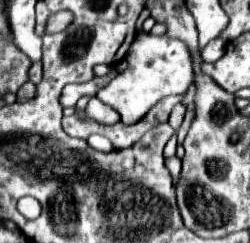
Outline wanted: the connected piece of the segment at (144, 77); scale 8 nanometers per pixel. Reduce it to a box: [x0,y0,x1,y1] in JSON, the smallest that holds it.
[96,31,194,125]

